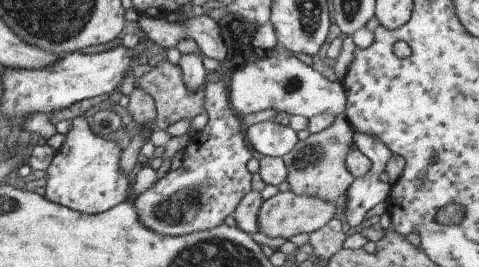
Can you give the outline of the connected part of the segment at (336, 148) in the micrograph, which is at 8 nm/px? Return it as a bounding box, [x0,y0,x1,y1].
[280,113,353,202]

